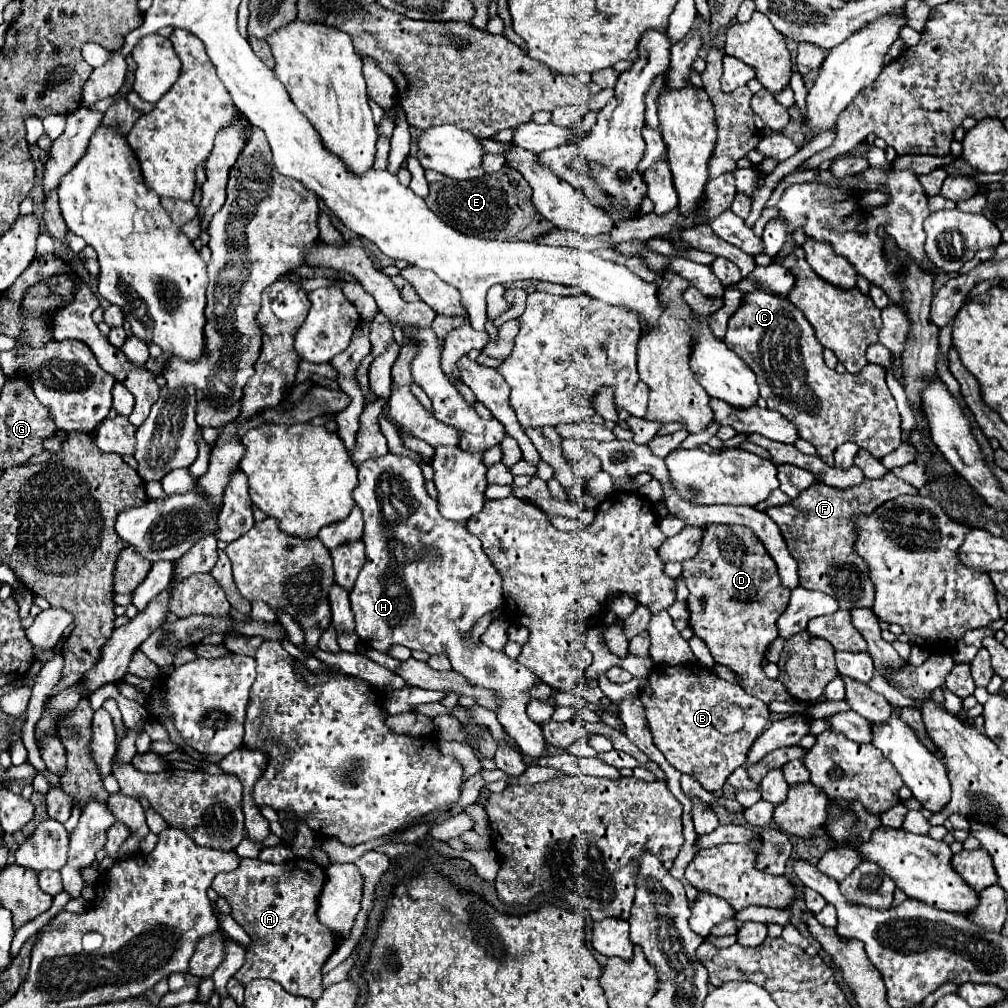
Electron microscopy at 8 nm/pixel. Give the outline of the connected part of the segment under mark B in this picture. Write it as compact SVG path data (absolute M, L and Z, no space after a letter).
M699 664L655 666L647 678L647 686L639 694L639 700L645 706L653 742L663 752L667 762L675 770L693 776L709 792L723 788L727 774L733 774L747 760L747 750L769 724L769 708L763 706L759 698L749 696L739 684L719 678L713 670L707 670Z

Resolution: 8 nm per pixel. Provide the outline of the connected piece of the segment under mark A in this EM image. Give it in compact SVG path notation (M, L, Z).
M243 858L237 870L215 876L215 882L211 888L229 902L233 920L251 938L251 946L245 948L245 964L233 976L235 980L247 986L251 980L269 978L269 980L279 982L293 996L303 996L311 1000L321 998L323 994L321 968L327 962L327 958L333 954L335 942L337 942L337 938L317 920L317 902L319 902L323 884L325 884L325 870L319 864L311 860L303 860L303 858L295 858L283 864L269 864L257 858L253 860Z

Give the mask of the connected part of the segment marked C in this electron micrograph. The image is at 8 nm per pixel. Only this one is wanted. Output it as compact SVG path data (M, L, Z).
M759 290L749 292L745 296L745 304L729 318L729 330L723 342L727 342L727 346L733 348L735 354L739 354L739 358L743 358L743 362L747 362L747 366L755 372L761 398L767 400L767 406L793 422L799 436L817 448L817 456L823 458L833 454L843 442L857 442L875 458L883 458L901 444L901 420L895 400L887 388L883 368L867 364L861 374L837 374L827 368L823 360L823 346L815 338L811 324L789 300Z

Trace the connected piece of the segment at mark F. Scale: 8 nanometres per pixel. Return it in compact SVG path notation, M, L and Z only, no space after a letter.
M893 472L885 474L879 480L863 480L863 484L847 488L847 490L839 490L839 488L831 488L827 484L813 484L811 488L803 490L797 498L791 500L791 504L783 504L783 506L775 506L767 510L767 516L779 526L787 548L791 552L791 556L797 560L799 564L799 584L807 590L821 590L825 594L831 594L837 602L839 608L843 610L853 610L853 608L871 608L873 606L873 582L869 578L869 570L867 570L867 562L863 562L863 558L859 558L859 554L855 552L853 544L857 538L857 516L867 516L871 514L879 504L893 500L901 494L915 494L917 490L903 482L901 478L897 478Z

